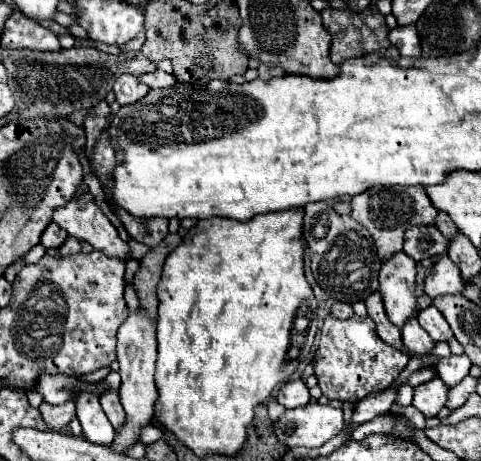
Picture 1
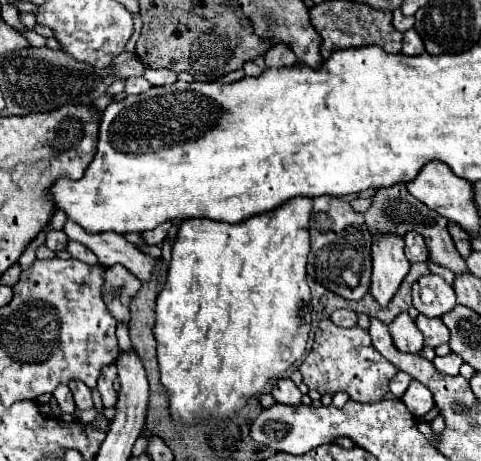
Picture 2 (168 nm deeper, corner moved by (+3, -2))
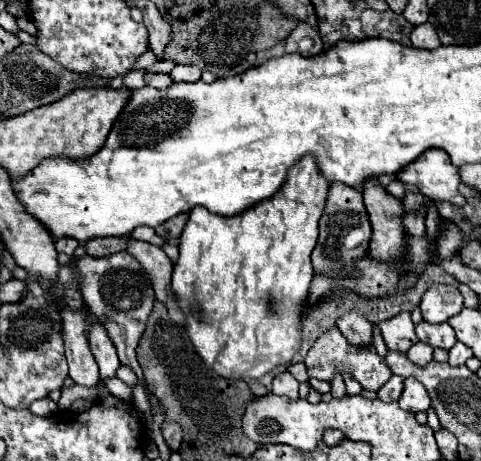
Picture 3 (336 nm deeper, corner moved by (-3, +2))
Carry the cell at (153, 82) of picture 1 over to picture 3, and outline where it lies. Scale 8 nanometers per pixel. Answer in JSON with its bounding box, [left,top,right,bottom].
[170,66,200,82]

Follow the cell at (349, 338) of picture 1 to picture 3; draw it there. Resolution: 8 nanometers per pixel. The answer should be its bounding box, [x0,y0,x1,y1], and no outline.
[304,326,392,392]

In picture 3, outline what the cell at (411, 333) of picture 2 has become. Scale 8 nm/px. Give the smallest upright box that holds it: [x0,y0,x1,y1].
[378,312,418,352]

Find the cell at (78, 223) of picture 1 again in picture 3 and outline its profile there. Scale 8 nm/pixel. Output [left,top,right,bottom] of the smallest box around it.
[126,238,172,302]

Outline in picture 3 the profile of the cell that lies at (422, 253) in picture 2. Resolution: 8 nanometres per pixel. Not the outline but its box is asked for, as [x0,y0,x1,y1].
[404,214,426,238]

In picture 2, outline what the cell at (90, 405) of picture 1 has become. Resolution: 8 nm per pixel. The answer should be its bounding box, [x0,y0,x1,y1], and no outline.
[68,380,92,410]

